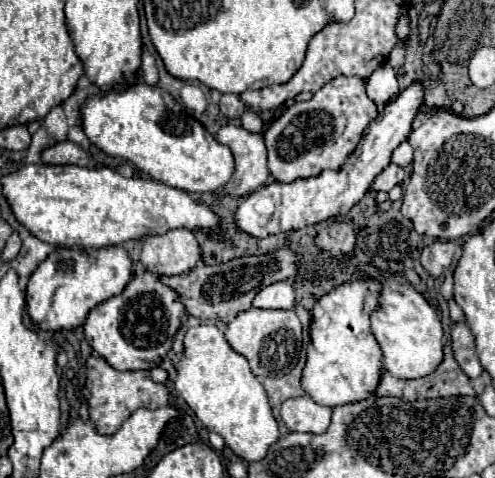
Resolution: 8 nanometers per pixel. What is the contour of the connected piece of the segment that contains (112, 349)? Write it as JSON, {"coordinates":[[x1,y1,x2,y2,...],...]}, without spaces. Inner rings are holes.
{"coordinates":[[154,272,134,274,122,294,104,300,90,310,84,336,92,350,116,370,148,370,158,366,172,348,174,334,182,326,184,304,174,288,162,284]]}

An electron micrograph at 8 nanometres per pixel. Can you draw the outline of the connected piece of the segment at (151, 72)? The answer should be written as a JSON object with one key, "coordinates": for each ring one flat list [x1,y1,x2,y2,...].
{"coordinates":[[142,48,142,80,150,86,158,82,158,70,156,70,154,58,146,48]]}

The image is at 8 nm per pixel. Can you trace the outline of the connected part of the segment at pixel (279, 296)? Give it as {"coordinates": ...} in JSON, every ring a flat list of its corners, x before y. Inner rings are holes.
{"coordinates":[[278,282,270,284,264,290,260,290,254,298,254,308,282,308,292,310,294,308,294,288,290,282]]}

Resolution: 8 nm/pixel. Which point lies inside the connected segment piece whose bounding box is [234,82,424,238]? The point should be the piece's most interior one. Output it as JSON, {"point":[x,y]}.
{"point":[274,208]}

